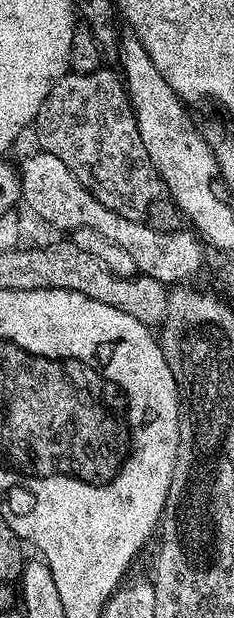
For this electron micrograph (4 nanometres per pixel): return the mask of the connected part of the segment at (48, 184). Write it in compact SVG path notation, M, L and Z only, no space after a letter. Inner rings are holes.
M36 151L19 165L21 174L21 201L41 221L54 225L57 229L72 231L91 227L91 231L99 231L111 243L123 247L135 259L135 267L142 277L155 279L160 285L177 287L189 283L193 276L205 265L206 246L196 232L182 227L179 231L155 231L145 221L123 219L123 215L115 215L111 207L103 207L95 195L91 195L81 186L79 179L71 175L67 163L55 159L55 155L44 151Z

